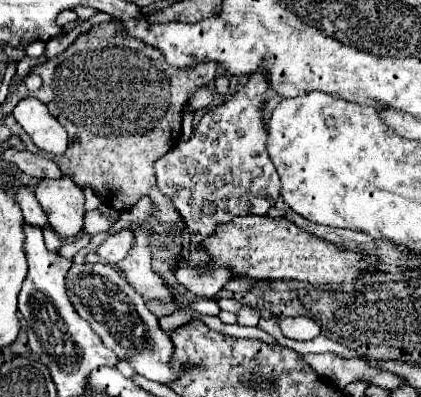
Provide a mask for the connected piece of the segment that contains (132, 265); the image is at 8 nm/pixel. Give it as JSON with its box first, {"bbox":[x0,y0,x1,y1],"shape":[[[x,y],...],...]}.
{"bbox":[116,227,174,301],"shape":[[[140,227],[132,231],[136,235],[136,245],[116,267],[122,271],[124,279],[142,295],[144,301],[174,301],[174,293],[170,291],[170,287],[152,271],[152,243],[148,229]]]}

